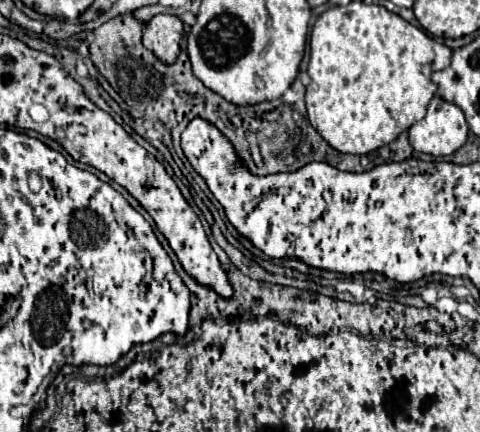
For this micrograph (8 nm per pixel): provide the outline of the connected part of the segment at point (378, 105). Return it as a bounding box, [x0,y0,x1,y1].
[306,3,452,155]

